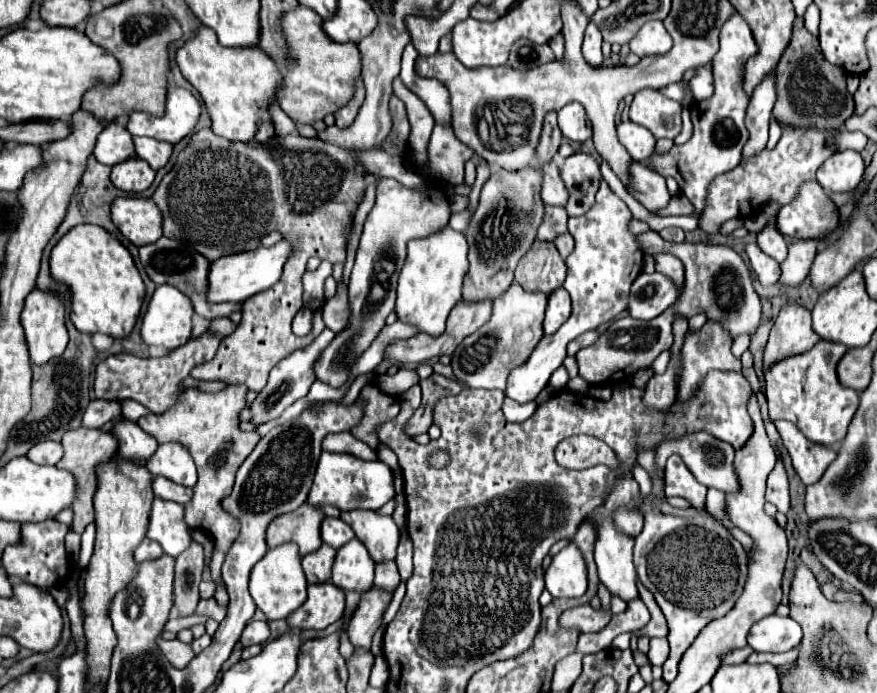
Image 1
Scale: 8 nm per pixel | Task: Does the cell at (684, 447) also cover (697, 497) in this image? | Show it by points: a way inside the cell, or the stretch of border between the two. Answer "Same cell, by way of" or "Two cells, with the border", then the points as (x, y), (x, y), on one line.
Two cells, with the border (667, 498), (665, 495), (663, 472), (667, 459), (674, 454), (682, 457), (685, 465), (695, 475), (697, 481), (708, 488)

